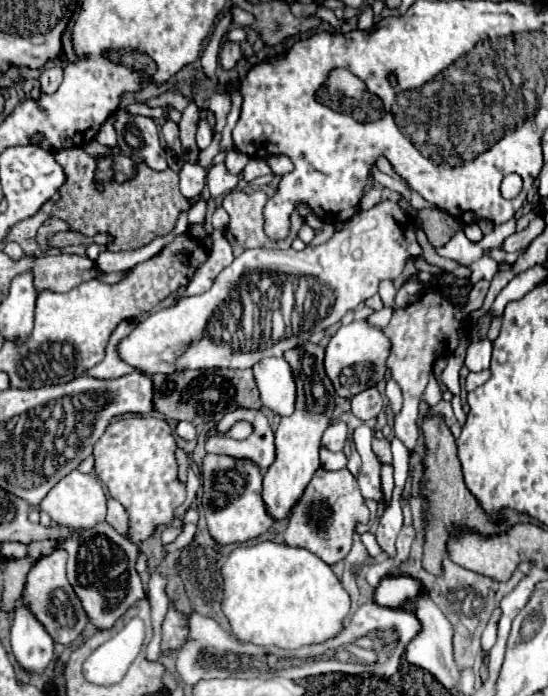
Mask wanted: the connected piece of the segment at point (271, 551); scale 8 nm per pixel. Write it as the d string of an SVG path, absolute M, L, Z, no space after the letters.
M260 541L258 545L240 545L236 547L222 565L222 611L230 621L232 633L240 641L254 645L278 645L286 649L322 643L334 637L342 629L342 621L350 611L350 597L340 585L338 577L332 573L320 557L302 547L290 547L286 543Z

